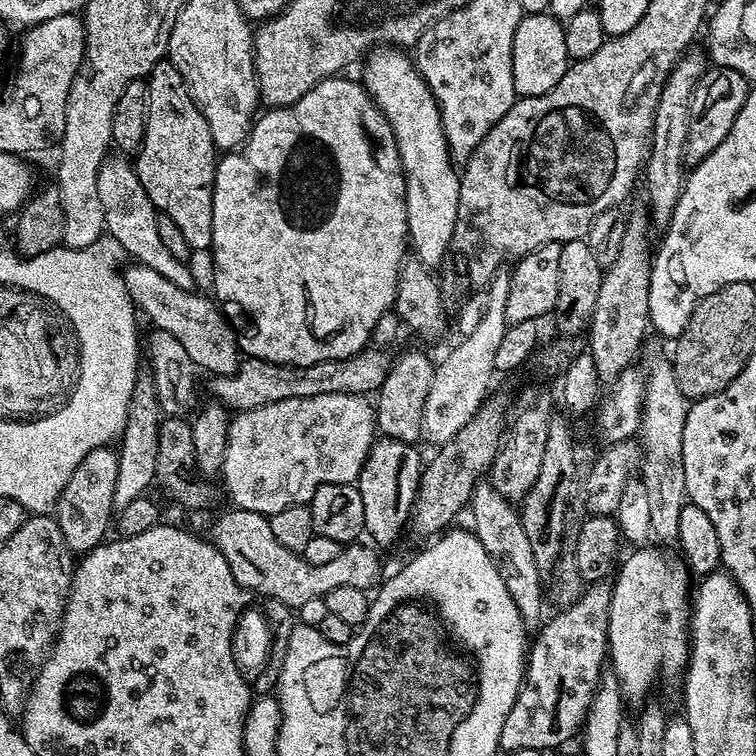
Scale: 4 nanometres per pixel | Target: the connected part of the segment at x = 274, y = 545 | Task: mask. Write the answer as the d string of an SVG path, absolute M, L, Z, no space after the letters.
M237 507L231 511L222 513L213 522L210 539L222 558L230 562L230 574L234 574L236 581L249 593L257 592L260 598L278 598L278 602L286 602L286 606L301 610L315 596L316 599L322 598L330 594L330 590L338 590L338 586L372 590L381 583L380 556L376 553L379 551L367 543L353 542L341 547L338 558L326 562L326 566L310 566L301 553L286 550L286 546L274 538L274 530L270 530L267 516Z

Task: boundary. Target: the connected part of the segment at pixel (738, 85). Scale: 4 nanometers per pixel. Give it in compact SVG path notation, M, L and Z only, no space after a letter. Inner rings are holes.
M709 67L704 77L694 90L694 98L690 106L690 130L686 133L685 165L695 166L704 161L718 146L722 146L722 138L730 134L730 126L734 126L734 118L738 118L738 110L746 102L750 91L750 81L738 70Z

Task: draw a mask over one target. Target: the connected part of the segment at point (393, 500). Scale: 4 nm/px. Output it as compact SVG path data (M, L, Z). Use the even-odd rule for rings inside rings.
M380 438L375 441L360 471L358 487L362 494L362 507L366 522L364 531L373 545L392 544L405 531L416 504L416 491L420 485L422 459L419 447L397 440Z

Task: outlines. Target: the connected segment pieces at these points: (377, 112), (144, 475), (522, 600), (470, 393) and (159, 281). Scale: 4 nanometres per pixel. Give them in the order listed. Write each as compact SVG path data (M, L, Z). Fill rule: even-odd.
M337 74L324 80L318 86L314 86L302 98L298 98L298 102L288 104L284 108L273 108L265 111L253 123L252 131L248 133L247 140L242 145L242 150L228 150L217 159L216 173L214 174L214 238L212 239L211 256L213 262L213 270L210 275L212 288L215 299L223 302L225 305L237 304L244 312L252 315L252 320L256 323L256 337L249 344L246 344L246 352L251 359L265 360L266 362L274 362L275 364L285 364L286 366L314 366L314 362L330 362L338 358L350 358L354 354L361 352L372 339L372 331L378 322L378 318L382 318L384 312L389 311L396 303L396 291L398 290L398 278L400 277L400 267L406 259L406 249L409 247L408 239L408 223L406 222L406 178L402 170L402 158L398 154L398 142L394 138L394 130L390 126L390 122L384 117L384 111L374 103L372 95L364 89L363 83L359 79L343 80L343 75Z
M148 370L137 371L124 435L118 444L118 482L114 482L114 509L119 510L129 505L130 502L134 502L134 498L145 495L149 491L148 487L153 487L158 462L158 430L161 419L162 413L152 373Z
M481 482L472 491L470 512L472 508L471 531L476 533L478 542L490 554L498 574L502 574L502 582L506 582L506 590L510 590L510 598L514 598L514 606L518 606L518 614L522 614L524 627L528 630L539 629L545 619L544 600L546 604L546 588L540 585L542 573L534 562L534 550L530 550L530 538L526 538L526 530L520 525L519 511L513 501L502 498L491 483Z
M501 270L486 286L486 311L480 324L471 334L466 334L459 341L457 348L452 348L444 356L444 361L434 367L434 378L430 382L430 391L426 393L426 406L422 410L423 443L439 446L450 442L474 418L474 414L484 401L489 399L488 387L492 376L497 375L494 358L502 343L509 324L506 322L506 298L510 295L510 275Z
M136 262L132 266L133 268L123 269L124 285L143 319L145 316L152 323L153 329L161 328L166 330L166 334L174 334L174 338L182 342L186 354L190 354L197 369L204 371L205 368L212 372L213 377L234 374L242 359L242 344L236 341L235 330L220 313L221 305L215 299L207 300L206 297L199 296L196 290L179 289L149 265Z

